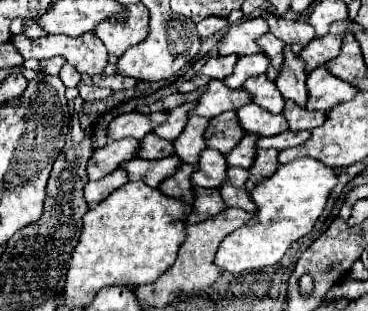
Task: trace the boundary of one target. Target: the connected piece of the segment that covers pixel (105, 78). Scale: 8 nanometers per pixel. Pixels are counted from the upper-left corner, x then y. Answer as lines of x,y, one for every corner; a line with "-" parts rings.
114,73
114,75
96,75
94,77
94,83
98,85
98,87
110,87
112,91
120,91
120,89
130,89
130,87
134,87
138,81
132,77
118,77
118,73

